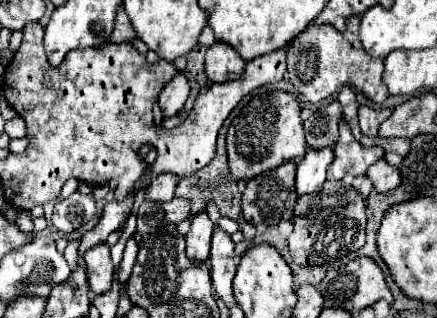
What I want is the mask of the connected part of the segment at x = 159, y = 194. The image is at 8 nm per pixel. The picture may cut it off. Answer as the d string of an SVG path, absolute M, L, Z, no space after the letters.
M160 174L156 178L156 182L152 182L152 186L148 186L146 190L146 200L154 200L154 202L168 202L174 198L174 190L176 190L176 182L178 178L172 174Z

